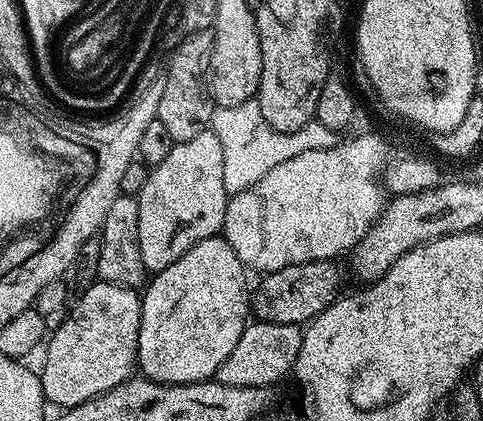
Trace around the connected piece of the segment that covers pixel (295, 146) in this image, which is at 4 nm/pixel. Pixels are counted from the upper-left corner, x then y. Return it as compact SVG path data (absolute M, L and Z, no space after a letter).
M256 98L242 102L242 106L213 107L210 131L218 134L218 142L222 142L222 182L230 194L254 186L254 182L270 174L274 166L290 162L290 158L306 154L306 150L330 150L338 142L338 133L322 126L315 118L302 126L302 130L274 130L270 122L262 118L260 102Z

